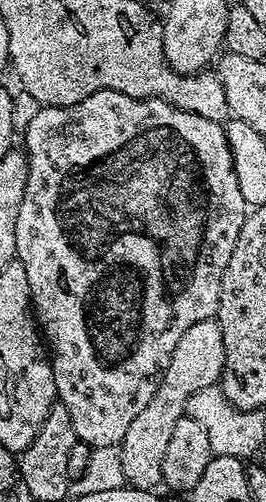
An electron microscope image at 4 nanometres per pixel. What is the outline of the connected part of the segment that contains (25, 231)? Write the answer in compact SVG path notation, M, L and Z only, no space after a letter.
M103 88L86 98L82 102L74 102L70 106L61 108L50 108L40 106L30 124L22 132L23 151L28 158L28 177L26 178L26 194L22 200L22 206L18 212L18 226L16 227L16 259L26 270L26 282L30 282L30 294L32 295L32 310L34 319L46 341L46 348L51 353L52 373L54 374L54 386L56 387L56 399L59 404L66 406L66 414L70 414L70 422L74 422L74 434L81 444L89 444L91 448L116 448L126 434L126 429L130 427L130 422L134 422L135 416L141 412L149 403L150 398L160 385L160 375L170 366L170 354L174 354L174 346L178 346L182 334L194 326L194 322L211 320L215 317L220 305L220 291L222 290L222 274L226 270L226 262L230 262L230 254L234 254L234 242L238 242L238 234L244 225L246 215L246 205L236 181L234 162L231 158L231 151L228 149L225 125L215 120L206 120L193 112L183 112L173 104L167 104L162 99L138 100L130 98L116 90Z

